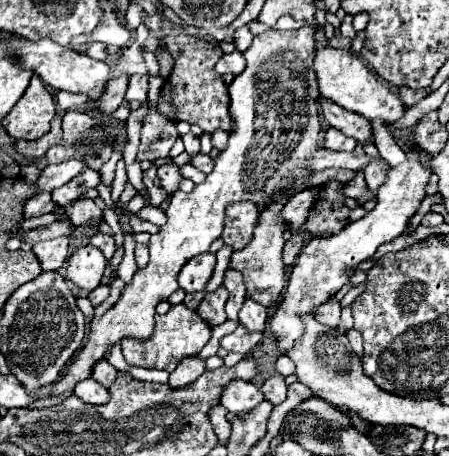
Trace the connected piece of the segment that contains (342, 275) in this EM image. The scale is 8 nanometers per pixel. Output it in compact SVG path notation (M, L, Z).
M408 151L408 163L404 163L404 167L392 167L388 171L386 181L378 189L376 207L370 213L366 213L362 219L354 223L348 223L344 231L328 239L310 239L302 247L302 251L296 257L296 263L288 273L286 293L282 295L266 323L268 331L274 337L278 355L284 355L284 351L288 351L294 345L294 341L304 333L302 315L316 315L318 307L328 303L350 281L350 277L362 261L370 259L380 245L394 241L398 235L404 233L408 219L418 211L422 199L426 197L424 187L428 183L430 173L432 171L420 165L420 157L416 155L416 151Z

